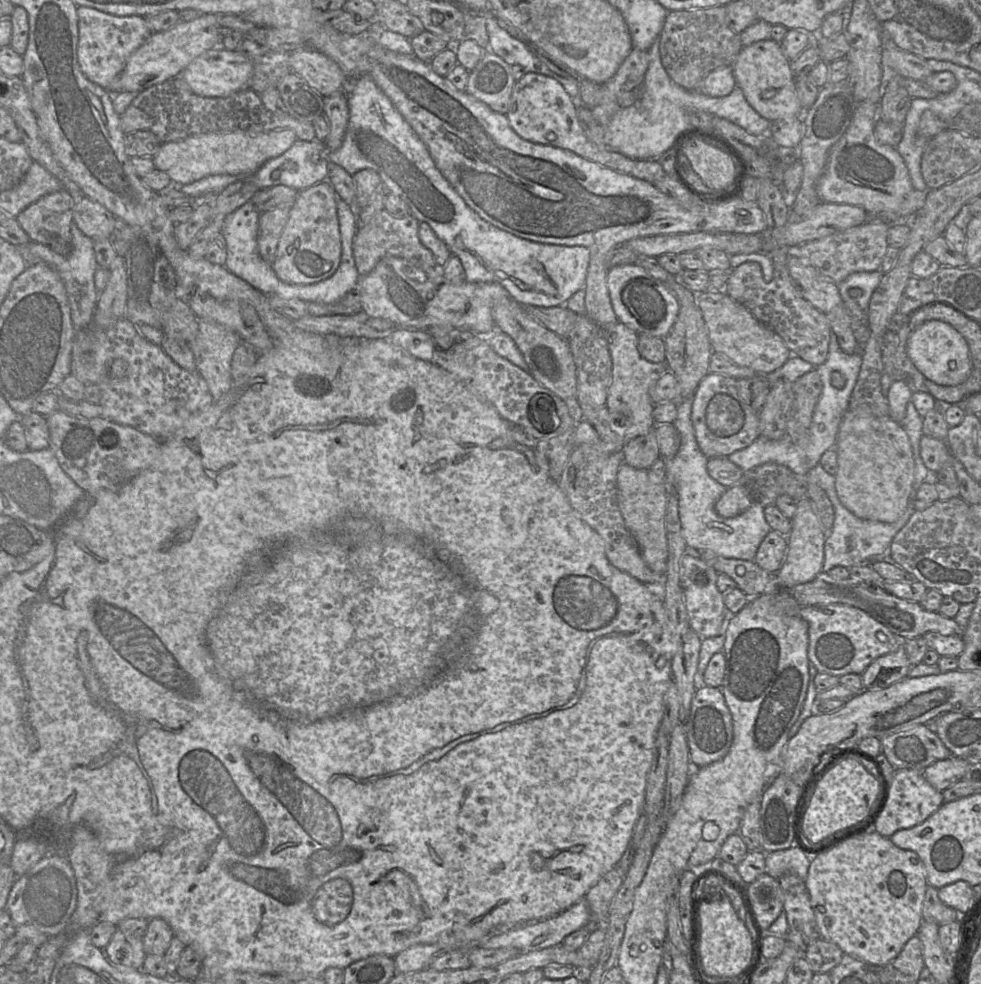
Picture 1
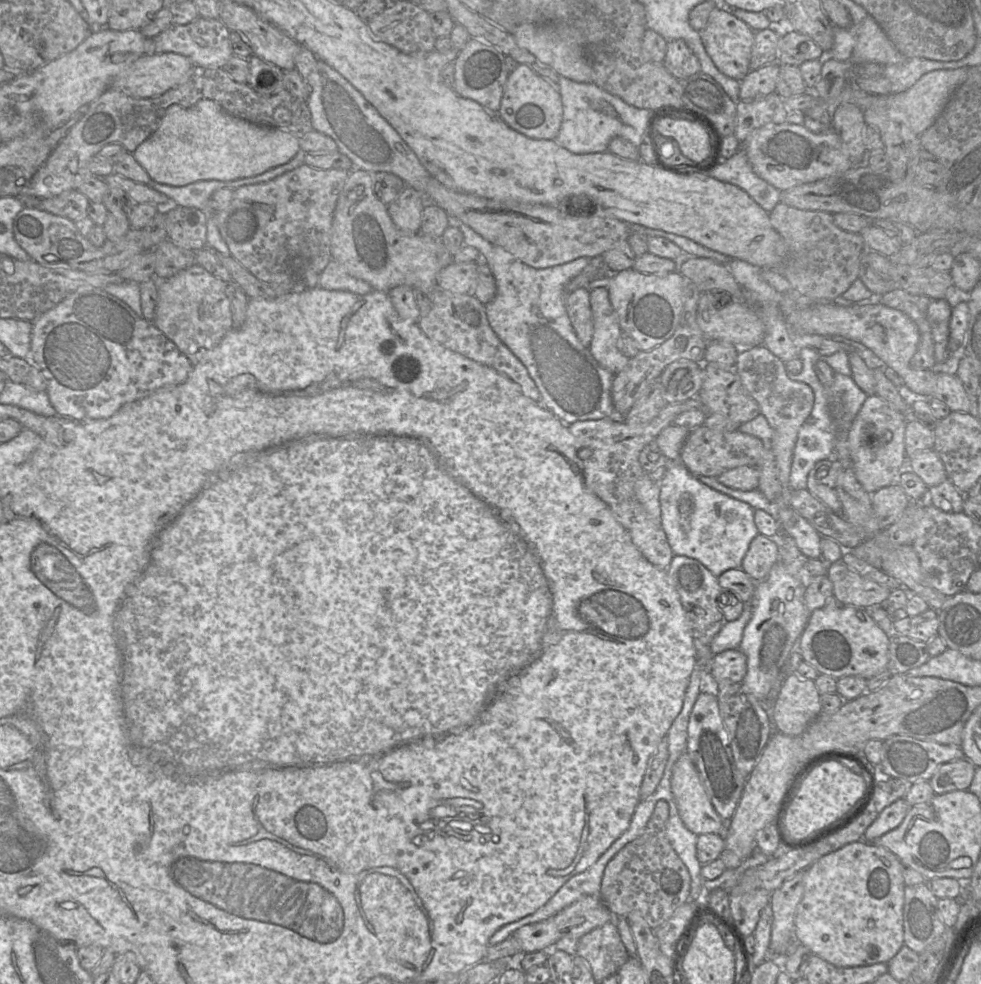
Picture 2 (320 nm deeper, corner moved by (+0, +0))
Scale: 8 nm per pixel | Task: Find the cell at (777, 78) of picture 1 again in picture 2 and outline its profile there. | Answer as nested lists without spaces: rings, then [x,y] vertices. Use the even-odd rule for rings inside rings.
[[[719,4],[711,11],[705,28],[698,32],[707,54],[720,72],[737,81],[742,80],[750,72],[755,31],[733,15],[732,11]]]

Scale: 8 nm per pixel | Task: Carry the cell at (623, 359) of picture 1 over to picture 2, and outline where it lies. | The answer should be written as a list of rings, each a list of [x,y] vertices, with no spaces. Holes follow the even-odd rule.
[[[596,288],[589,292],[589,296],[594,325],[590,352],[602,367],[616,375],[629,362],[629,358],[617,348],[622,334],[617,315],[610,303],[607,288]]]

